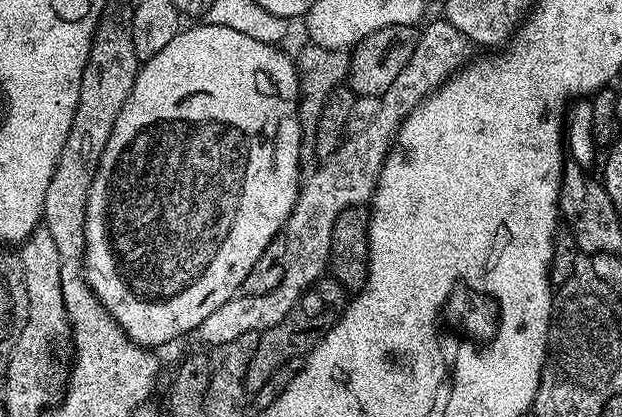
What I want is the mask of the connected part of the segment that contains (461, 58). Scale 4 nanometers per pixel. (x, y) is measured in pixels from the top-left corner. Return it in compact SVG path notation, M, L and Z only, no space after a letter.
M438 20L422 27L417 48L413 48L413 56L409 56L409 64L401 68L397 80L393 80L393 84L389 84L389 88L385 88L385 92L379 95L377 116L373 116L373 120L369 120L365 128L348 133L343 143L328 158L322 159L318 163L319 167L308 178L306 175L302 179L295 207L291 210L285 227L287 263L281 284L277 284L273 292L265 292L265 296L240 293L221 304L221 308L209 315L201 327L201 335L208 342L208 347L225 344L243 332L262 332L273 328L273 324L285 320L301 295L324 277L331 260L331 233L337 216L347 206L370 203L383 161L396 141L400 124L432 90L441 86L468 61L467 48L468 38L449 22Z

